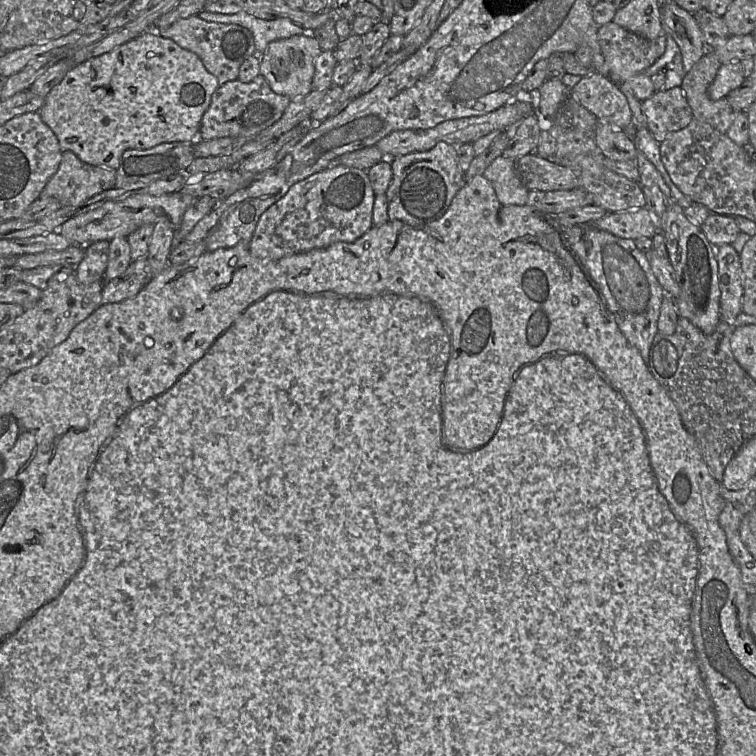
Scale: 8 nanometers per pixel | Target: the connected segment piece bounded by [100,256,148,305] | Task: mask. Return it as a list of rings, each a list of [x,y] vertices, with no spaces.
[[[147,256],[131,261],[124,273],[105,281],[100,305],[122,302],[136,296],[148,282],[147,263]]]

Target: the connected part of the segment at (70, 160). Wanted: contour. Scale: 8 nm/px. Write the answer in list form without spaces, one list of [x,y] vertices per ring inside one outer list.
[[[66,150],[62,152],[58,170],[48,180],[39,196],[56,198],[62,206],[80,206],[94,195],[115,188],[115,180],[115,169],[85,163],[72,151]]]

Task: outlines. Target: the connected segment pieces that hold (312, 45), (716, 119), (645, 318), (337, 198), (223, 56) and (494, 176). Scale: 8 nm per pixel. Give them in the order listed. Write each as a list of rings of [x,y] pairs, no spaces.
[[[296,34],[271,41],[259,55],[260,74],[276,94],[286,95],[291,100],[303,97],[312,90],[315,60],[321,52],[318,41],[313,35]]]
[[[706,46],[704,55],[686,72],[680,87],[692,110],[693,118],[726,134],[738,113],[742,111],[735,111],[726,97],[713,101],[707,94],[709,85],[722,65],[713,49],[714,47]]]
[[[574,225],[562,229],[567,246],[597,288],[620,331],[627,341],[639,351],[648,366],[650,347],[658,332],[657,323],[665,291],[653,274],[646,253],[636,247],[634,240],[617,237],[591,225]]]
[[[343,165],[330,166],[295,184],[259,218],[249,250],[263,260],[327,248],[336,242],[354,242],[372,226],[374,190],[367,172]]]
[[[197,15],[179,19],[166,28],[158,29],[157,32],[195,53],[207,71],[217,78],[219,85],[236,80],[244,60],[256,54],[253,35],[247,28],[237,24],[209,22]]]
[[[498,156],[485,169],[483,176],[492,184],[502,205],[525,205],[529,190],[522,183],[515,160]]]

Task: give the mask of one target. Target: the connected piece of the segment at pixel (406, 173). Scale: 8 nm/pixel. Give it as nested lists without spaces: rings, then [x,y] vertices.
[[[438,142],[427,151],[411,152],[391,158],[392,179],[386,191],[389,220],[400,220],[409,225],[425,225],[438,220],[447,211],[453,198],[464,184],[464,172],[457,162],[456,145]]]

